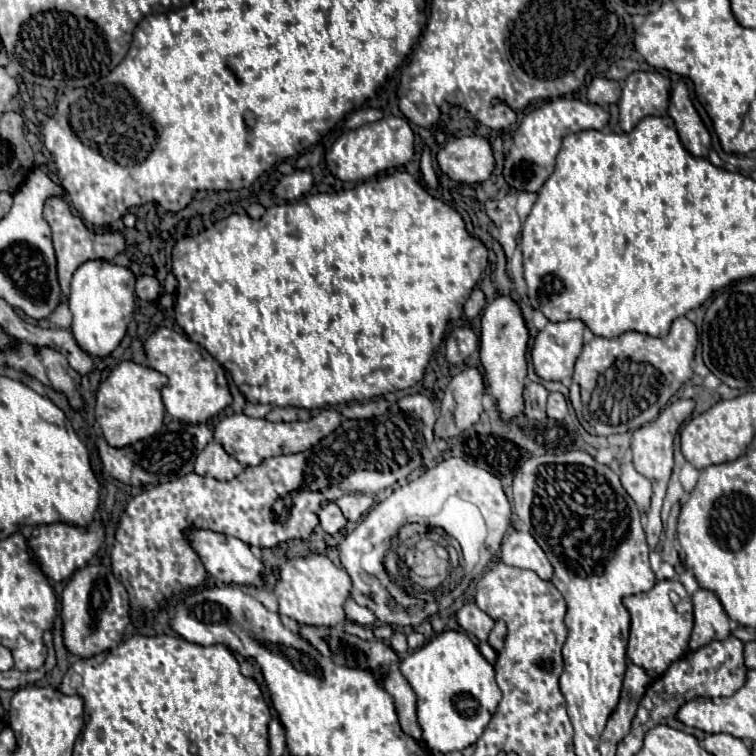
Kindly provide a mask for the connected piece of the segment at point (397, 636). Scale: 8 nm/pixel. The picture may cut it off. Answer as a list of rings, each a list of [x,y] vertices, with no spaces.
[[[395,629],[395,631],[393,631],[393,635],[391,635],[391,639],[389,639],[389,645],[391,645],[397,653],[405,653],[405,651],[407,651],[405,633],[403,633],[403,631],[399,631],[399,629]]]

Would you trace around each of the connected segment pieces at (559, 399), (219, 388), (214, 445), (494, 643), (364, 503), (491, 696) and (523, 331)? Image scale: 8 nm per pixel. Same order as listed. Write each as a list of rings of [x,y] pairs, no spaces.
[[[551,393],[547,399],[547,415],[553,419],[563,419],[567,415],[567,403],[561,393]]]
[[[159,327],[145,343],[145,353],[149,357],[149,365],[169,379],[161,393],[163,405],[171,417],[185,423],[203,423],[231,405],[233,397],[225,369],[221,369],[221,365],[203,347],[189,341],[189,337],[167,327]]]
[[[211,441],[199,453],[197,463],[195,463],[195,473],[197,475],[215,477],[215,479],[221,479],[221,481],[235,479],[241,471],[243,471],[243,465],[235,457],[225,453],[221,443],[217,443],[217,441]]]
[[[495,621],[495,627],[489,635],[489,645],[495,649],[495,651],[501,651],[503,649],[503,641],[505,641],[505,633],[507,633],[507,627],[503,621]]]
[[[351,493],[351,495],[343,495],[335,501],[339,505],[339,509],[343,511],[343,515],[347,517],[347,521],[357,523],[373,505],[373,497],[363,495],[363,493]]]
[[[443,631],[435,635],[429,643],[415,649],[409,657],[401,661],[401,673],[417,695],[417,723],[421,725],[421,733],[423,733],[421,739],[425,741],[427,749],[433,755],[449,753],[449,751],[463,751],[465,747],[473,745],[481,737],[483,729],[487,727],[489,719],[493,717],[501,701],[501,691],[495,683],[493,667],[479,653],[473,639],[465,635],[463,631]]]
[[[497,295],[491,303],[487,303],[481,315],[481,365],[487,375],[489,393],[497,399],[499,411],[507,419],[523,413],[523,385],[527,377],[527,357],[525,357],[527,343],[529,343],[529,329],[525,325],[519,305],[507,295]]]

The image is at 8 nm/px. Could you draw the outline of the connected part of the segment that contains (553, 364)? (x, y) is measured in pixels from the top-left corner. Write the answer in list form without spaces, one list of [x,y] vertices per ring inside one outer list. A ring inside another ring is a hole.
[[[577,319],[547,323],[535,337],[531,359],[535,373],[547,381],[561,381],[573,375],[573,365],[583,347],[585,323]]]

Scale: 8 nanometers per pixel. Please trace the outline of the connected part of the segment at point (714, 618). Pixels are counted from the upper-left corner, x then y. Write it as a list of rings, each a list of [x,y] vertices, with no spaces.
[[[699,589],[693,593],[695,607],[695,627],[689,641],[689,651],[699,649],[713,639],[727,639],[731,635],[729,617],[719,601],[719,597],[709,589]]]

